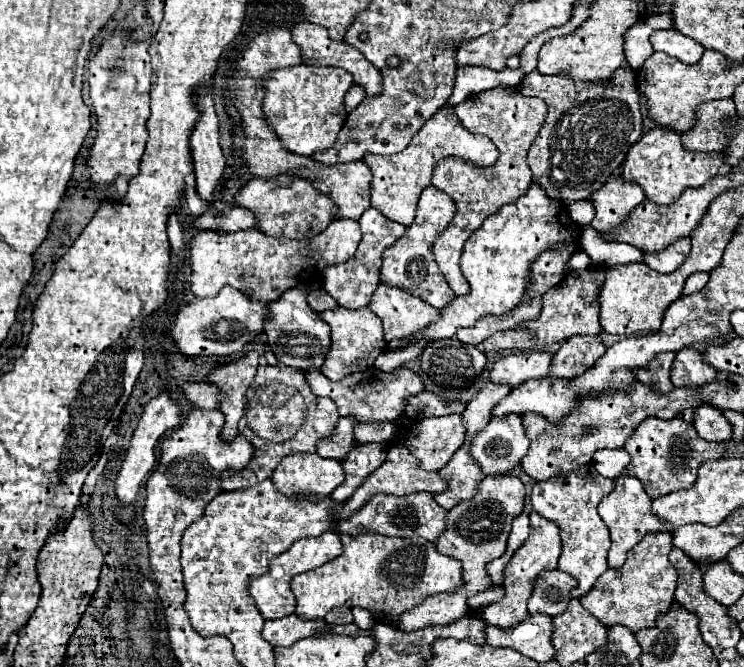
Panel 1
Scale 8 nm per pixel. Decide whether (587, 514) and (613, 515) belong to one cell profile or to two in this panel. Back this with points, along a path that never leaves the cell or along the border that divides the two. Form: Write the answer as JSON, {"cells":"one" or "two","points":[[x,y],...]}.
{"cells":"two","points":[[609,568],[608,552],[611,548],[611,538],[608,526],[606,526],[603,518],[598,514],[597,507],[615,488],[615,480]]}

